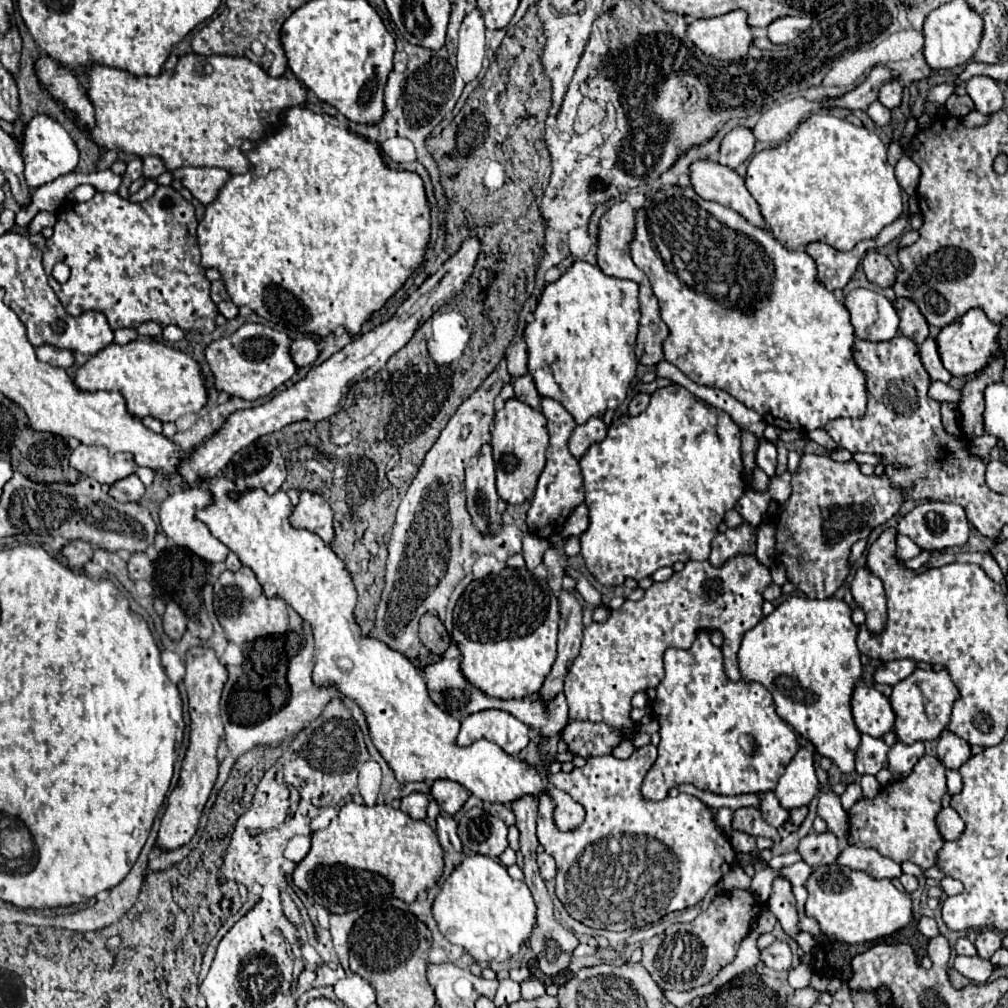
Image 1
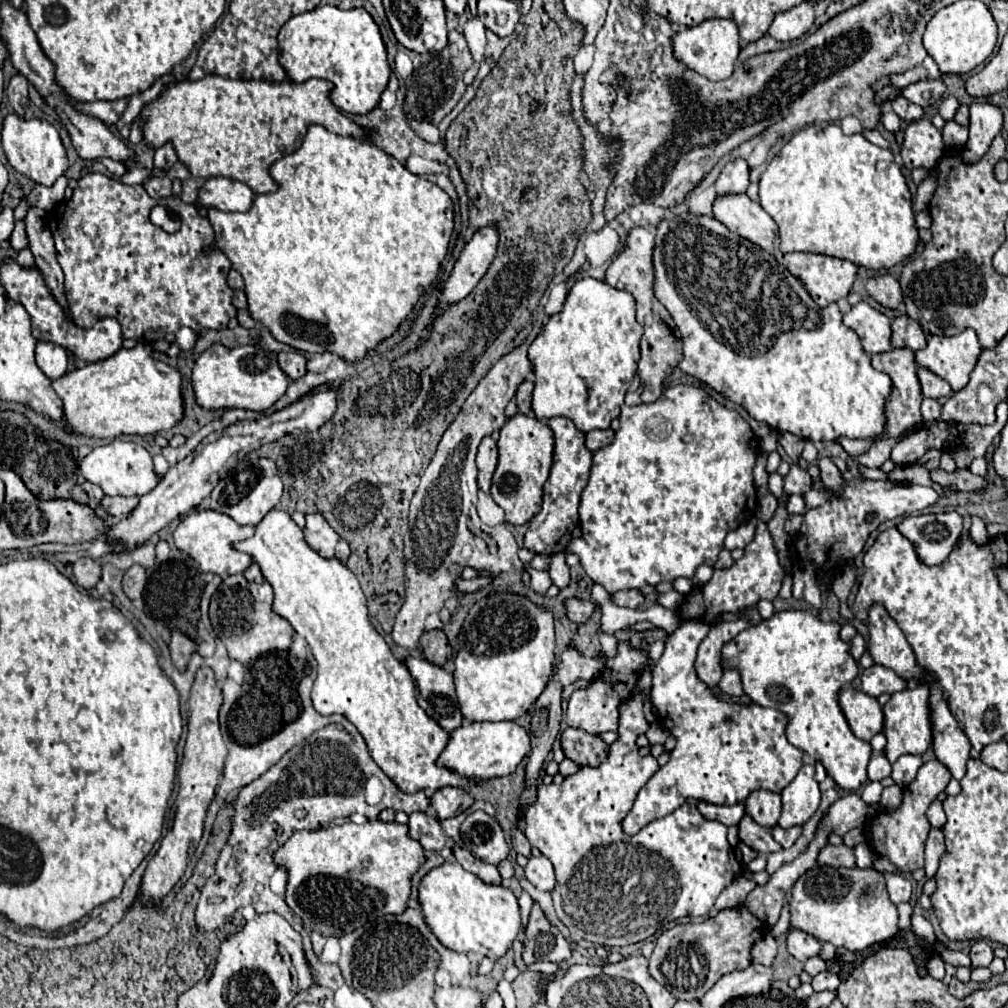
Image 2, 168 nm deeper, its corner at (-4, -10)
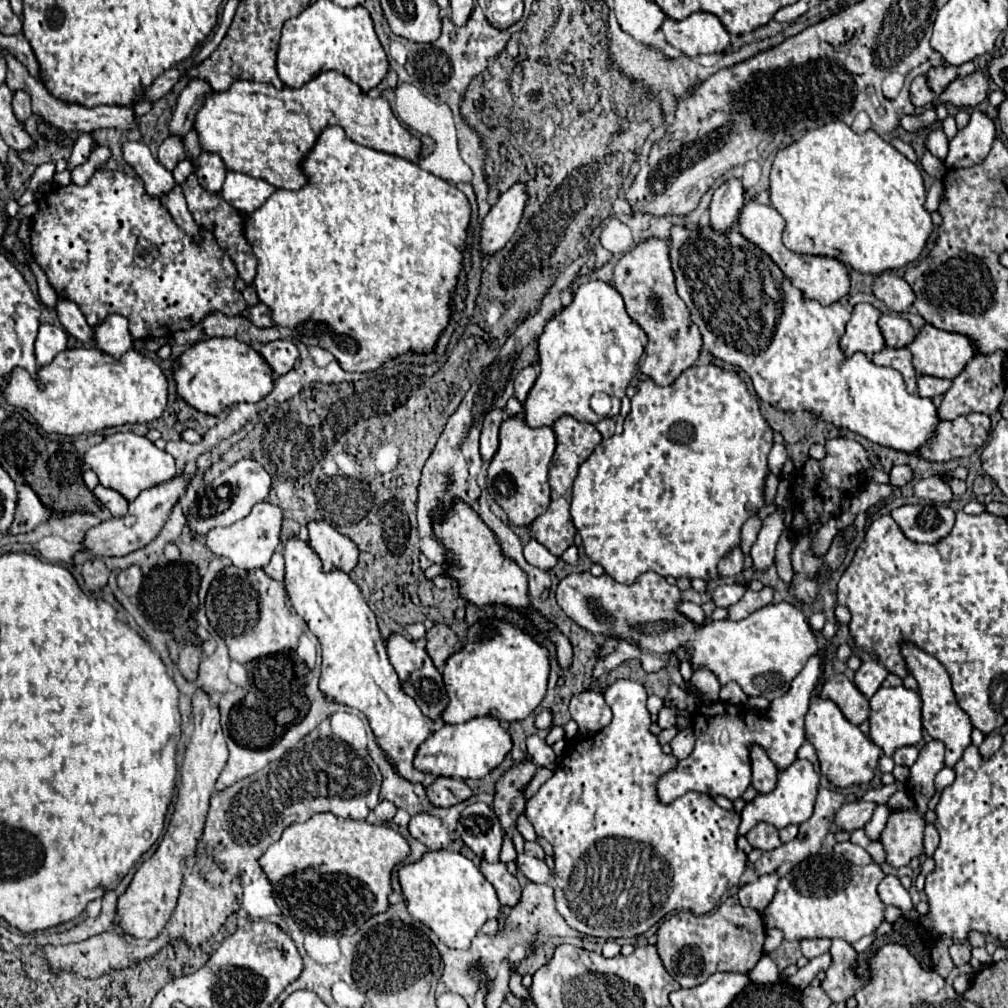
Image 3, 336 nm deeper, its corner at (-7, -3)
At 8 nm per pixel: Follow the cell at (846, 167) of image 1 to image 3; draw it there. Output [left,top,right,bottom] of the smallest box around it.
[771,122,933,274]

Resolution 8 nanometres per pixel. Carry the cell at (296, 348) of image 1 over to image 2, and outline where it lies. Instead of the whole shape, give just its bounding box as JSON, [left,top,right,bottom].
[278,351,306,379]

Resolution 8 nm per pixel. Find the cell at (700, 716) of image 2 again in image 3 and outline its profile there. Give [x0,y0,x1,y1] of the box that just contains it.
[657,654,825,804]

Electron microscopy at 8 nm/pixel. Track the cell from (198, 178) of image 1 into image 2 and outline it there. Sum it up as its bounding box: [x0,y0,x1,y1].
[198,177,254,211]

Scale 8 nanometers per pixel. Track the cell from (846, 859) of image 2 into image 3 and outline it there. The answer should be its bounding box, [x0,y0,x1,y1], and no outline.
[835,842,873,866]

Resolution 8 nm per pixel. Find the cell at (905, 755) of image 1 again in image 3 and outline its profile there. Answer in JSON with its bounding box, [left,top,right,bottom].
[893,746,917,766]

